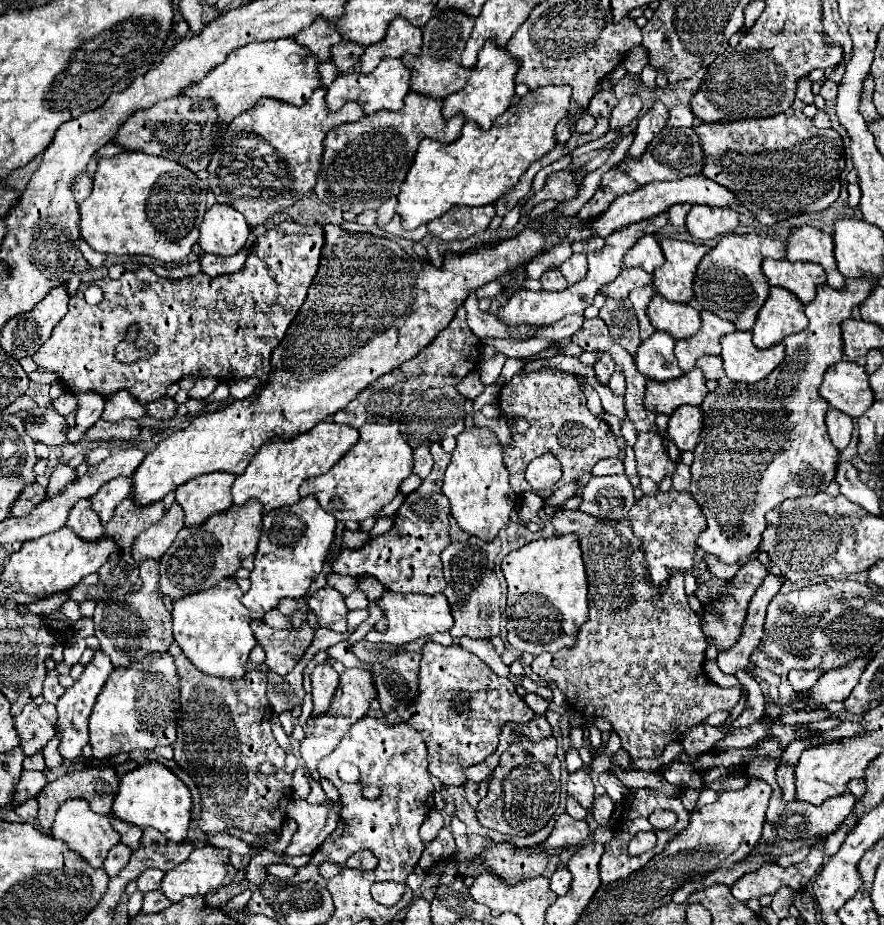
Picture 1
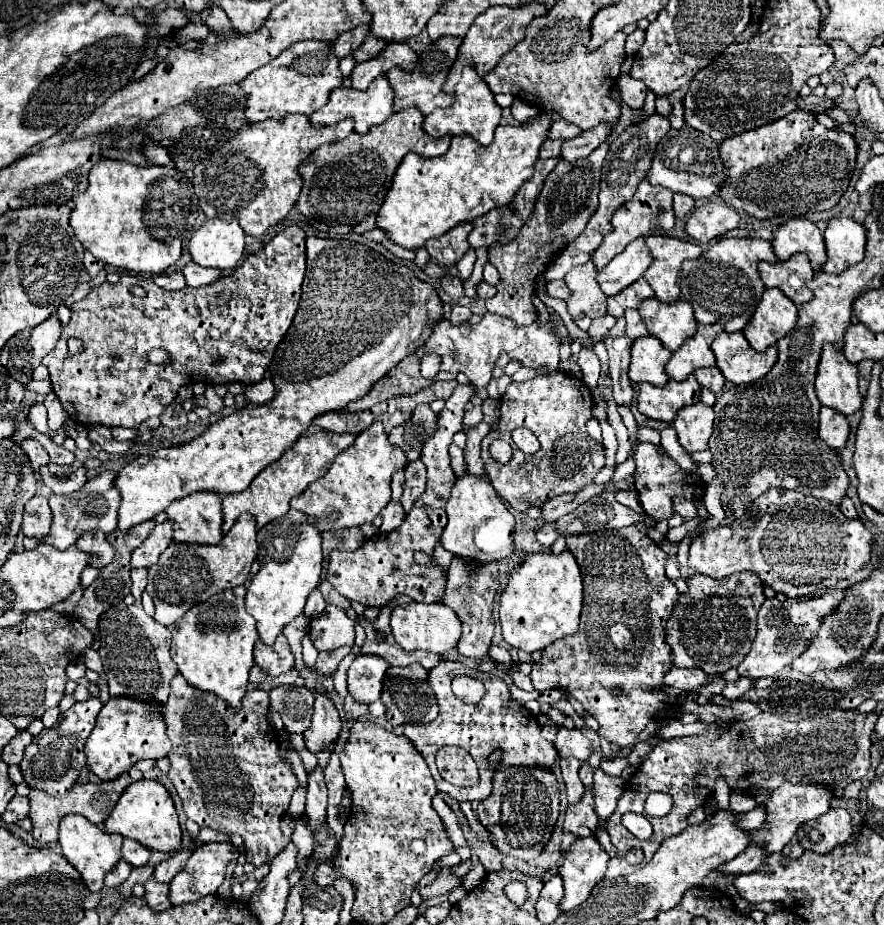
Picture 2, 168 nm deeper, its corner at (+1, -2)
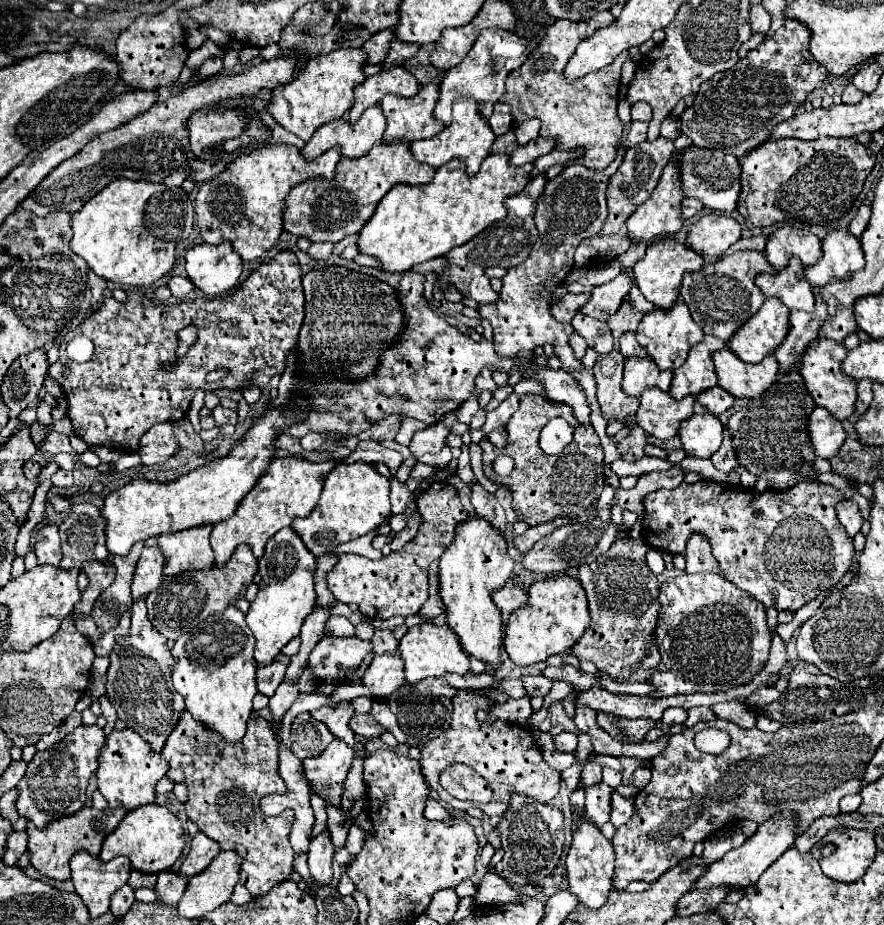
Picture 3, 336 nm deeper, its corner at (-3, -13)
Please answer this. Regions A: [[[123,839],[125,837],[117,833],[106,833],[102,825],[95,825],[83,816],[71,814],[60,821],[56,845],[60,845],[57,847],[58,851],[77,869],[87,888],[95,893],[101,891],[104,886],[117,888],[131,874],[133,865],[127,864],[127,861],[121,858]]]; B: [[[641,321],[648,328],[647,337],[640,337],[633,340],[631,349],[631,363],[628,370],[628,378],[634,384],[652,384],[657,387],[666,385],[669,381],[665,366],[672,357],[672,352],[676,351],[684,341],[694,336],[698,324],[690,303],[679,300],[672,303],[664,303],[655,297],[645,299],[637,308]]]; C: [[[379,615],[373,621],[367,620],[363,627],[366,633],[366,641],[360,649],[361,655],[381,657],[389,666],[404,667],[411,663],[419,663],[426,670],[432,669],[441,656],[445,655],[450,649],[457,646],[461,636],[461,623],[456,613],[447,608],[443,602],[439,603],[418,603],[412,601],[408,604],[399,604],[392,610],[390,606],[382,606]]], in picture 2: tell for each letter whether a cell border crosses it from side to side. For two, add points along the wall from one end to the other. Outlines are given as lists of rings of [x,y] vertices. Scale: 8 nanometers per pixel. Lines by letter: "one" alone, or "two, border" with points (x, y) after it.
A: two, border (121, 858), (104, 876), (103, 883), (105, 885)
B: two, border (648, 334), (657, 337), (672, 351)
C: two, border (391, 610), (388, 620), (390, 630), (393, 638), (406, 651), (422, 649), (441, 655)

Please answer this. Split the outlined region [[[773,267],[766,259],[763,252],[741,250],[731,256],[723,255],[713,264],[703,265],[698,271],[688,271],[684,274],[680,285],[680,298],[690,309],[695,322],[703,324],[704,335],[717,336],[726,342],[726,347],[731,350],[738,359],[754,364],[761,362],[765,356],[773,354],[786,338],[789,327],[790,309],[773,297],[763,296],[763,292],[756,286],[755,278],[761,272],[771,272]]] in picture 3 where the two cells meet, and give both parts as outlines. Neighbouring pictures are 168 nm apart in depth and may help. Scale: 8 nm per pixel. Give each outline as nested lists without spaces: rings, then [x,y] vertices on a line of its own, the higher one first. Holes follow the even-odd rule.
[[[741,250],[731,256],[723,255],[698,271],[686,272],[680,285],[680,298],[687,304],[695,322],[703,324],[704,335],[717,336],[727,342],[764,303],[765,296],[755,284],[756,276],[773,270],[763,252]]]
[[[765,297],[762,307],[735,332],[726,347],[738,359],[754,364],[773,354],[786,338],[790,309],[773,297]]]

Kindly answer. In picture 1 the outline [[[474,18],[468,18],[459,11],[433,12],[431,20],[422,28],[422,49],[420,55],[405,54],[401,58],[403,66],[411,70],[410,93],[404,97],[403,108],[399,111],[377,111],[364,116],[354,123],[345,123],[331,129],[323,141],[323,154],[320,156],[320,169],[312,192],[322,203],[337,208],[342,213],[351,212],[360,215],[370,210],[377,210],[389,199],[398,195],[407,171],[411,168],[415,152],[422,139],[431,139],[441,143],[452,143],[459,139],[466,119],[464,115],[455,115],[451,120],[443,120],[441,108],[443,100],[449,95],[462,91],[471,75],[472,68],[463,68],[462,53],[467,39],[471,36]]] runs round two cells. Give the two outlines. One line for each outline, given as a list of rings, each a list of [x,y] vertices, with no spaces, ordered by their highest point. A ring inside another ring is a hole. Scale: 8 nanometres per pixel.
[[[459,11],[433,12],[431,20],[422,28],[420,55],[405,54],[401,58],[403,66],[411,70],[410,92],[445,100],[449,95],[462,91],[472,68],[463,68],[461,57],[473,27],[474,18],[468,18]]]
[[[410,92],[404,97],[403,108],[399,111],[377,111],[354,123],[345,123],[331,129],[323,141],[320,169],[317,172],[315,187],[312,189],[316,198],[342,213],[348,211],[360,215],[366,211],[379,209],[389,197],[398,195],[422,139],[429,138],[449,144],[461,136],[462,127],[466,123],[465,116],[458,114],[451,120],[443,120],[441,108],[443,108],[443,100]]]

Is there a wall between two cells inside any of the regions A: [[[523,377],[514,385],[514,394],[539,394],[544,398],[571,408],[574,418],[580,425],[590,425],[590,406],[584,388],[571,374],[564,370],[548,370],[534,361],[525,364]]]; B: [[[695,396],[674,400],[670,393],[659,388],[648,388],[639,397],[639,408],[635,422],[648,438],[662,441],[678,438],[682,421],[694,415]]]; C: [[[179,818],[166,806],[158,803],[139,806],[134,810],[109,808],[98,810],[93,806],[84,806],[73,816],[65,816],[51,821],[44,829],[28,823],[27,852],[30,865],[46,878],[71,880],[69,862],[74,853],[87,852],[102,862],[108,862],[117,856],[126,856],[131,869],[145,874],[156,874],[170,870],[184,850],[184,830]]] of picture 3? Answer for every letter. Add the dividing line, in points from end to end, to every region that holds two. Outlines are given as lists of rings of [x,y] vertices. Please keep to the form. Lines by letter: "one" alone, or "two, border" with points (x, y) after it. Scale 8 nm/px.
A: two, border (524, 378), (535, 378), (549, 398)
B: one
C: two, border (127, 811), (104, 838), (97, 857)

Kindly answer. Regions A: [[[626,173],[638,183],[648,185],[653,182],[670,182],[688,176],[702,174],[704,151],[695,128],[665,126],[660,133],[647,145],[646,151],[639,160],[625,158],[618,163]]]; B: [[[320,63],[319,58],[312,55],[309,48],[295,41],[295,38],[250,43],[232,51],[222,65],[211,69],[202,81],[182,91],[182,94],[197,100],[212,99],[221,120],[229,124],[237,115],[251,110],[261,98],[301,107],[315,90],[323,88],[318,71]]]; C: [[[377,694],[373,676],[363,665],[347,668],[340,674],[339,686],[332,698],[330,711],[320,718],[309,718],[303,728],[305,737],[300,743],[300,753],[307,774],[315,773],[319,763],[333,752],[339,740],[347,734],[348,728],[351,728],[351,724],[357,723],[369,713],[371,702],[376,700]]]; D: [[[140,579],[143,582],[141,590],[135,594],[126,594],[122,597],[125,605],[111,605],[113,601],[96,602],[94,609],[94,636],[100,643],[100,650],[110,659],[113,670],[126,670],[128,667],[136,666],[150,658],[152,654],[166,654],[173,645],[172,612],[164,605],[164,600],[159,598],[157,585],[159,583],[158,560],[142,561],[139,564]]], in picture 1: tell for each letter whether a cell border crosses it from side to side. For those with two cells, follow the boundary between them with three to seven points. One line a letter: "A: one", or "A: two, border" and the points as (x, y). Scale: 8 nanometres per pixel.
A: one
B: one
C: one
D: one

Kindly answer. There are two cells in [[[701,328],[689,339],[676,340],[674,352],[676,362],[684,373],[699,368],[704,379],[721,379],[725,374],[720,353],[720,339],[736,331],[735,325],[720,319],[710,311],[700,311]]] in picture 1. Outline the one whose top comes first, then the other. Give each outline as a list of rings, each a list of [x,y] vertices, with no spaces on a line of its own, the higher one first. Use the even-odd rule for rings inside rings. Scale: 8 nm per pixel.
[[[700,311],[701,328],[689,339],[676,340],[674,352],[676,362],[684,373],[695,368],[697,360],[704,356],[720,356],[720,339],[736,331],[735,325],[720,319],[710,311]]]
[[[704,356],[703,358],[697,360],[696,366],[699,370],[701,370],[704,375],[704,379],[706,380],[715,379],[715,381],[717,381],[726,375],[723,369],[723,361],[721,356]]]

